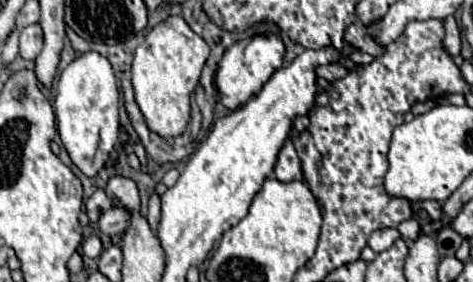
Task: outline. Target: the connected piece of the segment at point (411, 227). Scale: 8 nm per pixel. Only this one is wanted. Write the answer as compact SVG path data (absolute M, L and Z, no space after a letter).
M411 218L400 223L397 229L404 240L415 240L419 234L419 222L415 218Z

